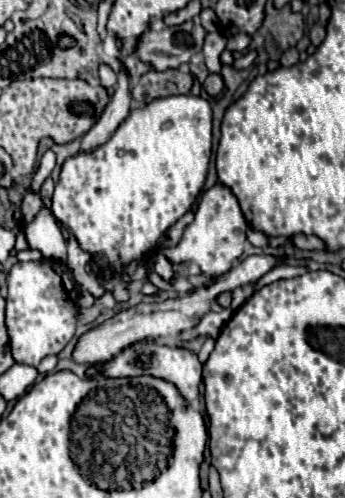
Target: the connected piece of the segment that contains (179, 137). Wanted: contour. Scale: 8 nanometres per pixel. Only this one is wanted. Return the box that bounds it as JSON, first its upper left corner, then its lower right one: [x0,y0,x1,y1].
[52,94,212,266]

